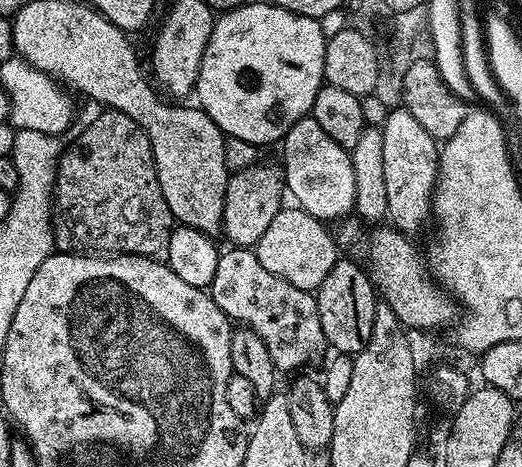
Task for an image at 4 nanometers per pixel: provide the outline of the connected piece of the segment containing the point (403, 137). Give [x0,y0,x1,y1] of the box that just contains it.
[380,105,441,237]

